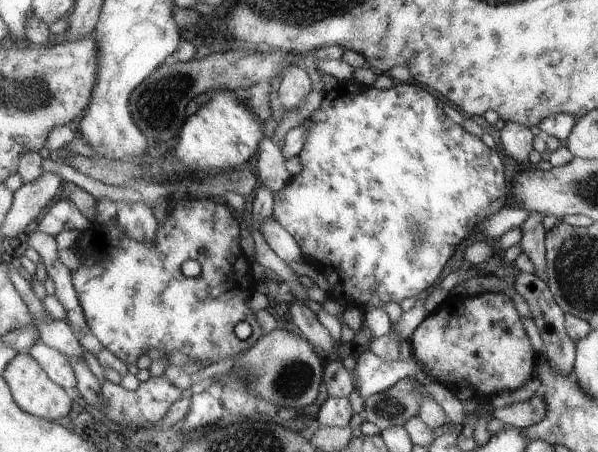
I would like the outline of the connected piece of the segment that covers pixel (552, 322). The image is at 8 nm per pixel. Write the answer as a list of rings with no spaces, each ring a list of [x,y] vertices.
[[[524,273],[520,274],[515,283],[518,293],[528,301],[530,305],[530,311],[532,314],[532,319],[535,325],[538,327],[543,340],[543,352],[548,359],[548,363],[552,365],[552,369],[556,373],[566,373],[566,375],[573,375],[575,370],[575,361],[577,358],[576,344],[572,341],[572,336],[567,332],[566,327],[566,313],[556,303],[556,298],[552,293],[550,287],[548,287],[548,282],[540,279],[534,273]]]

